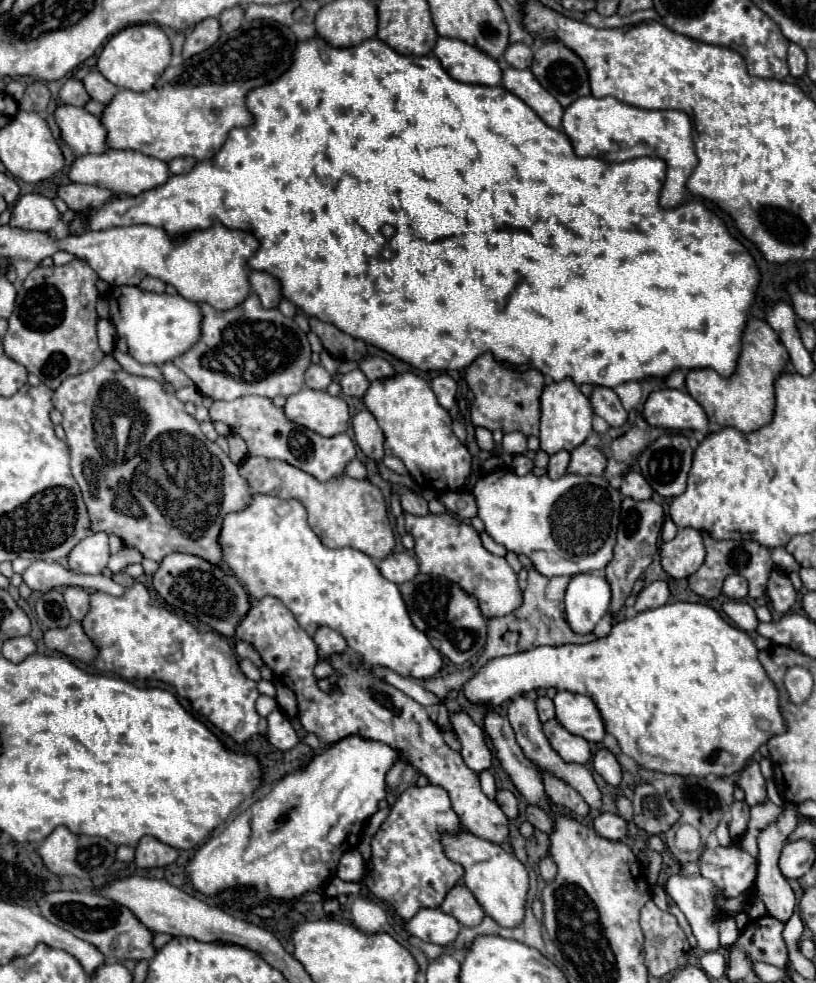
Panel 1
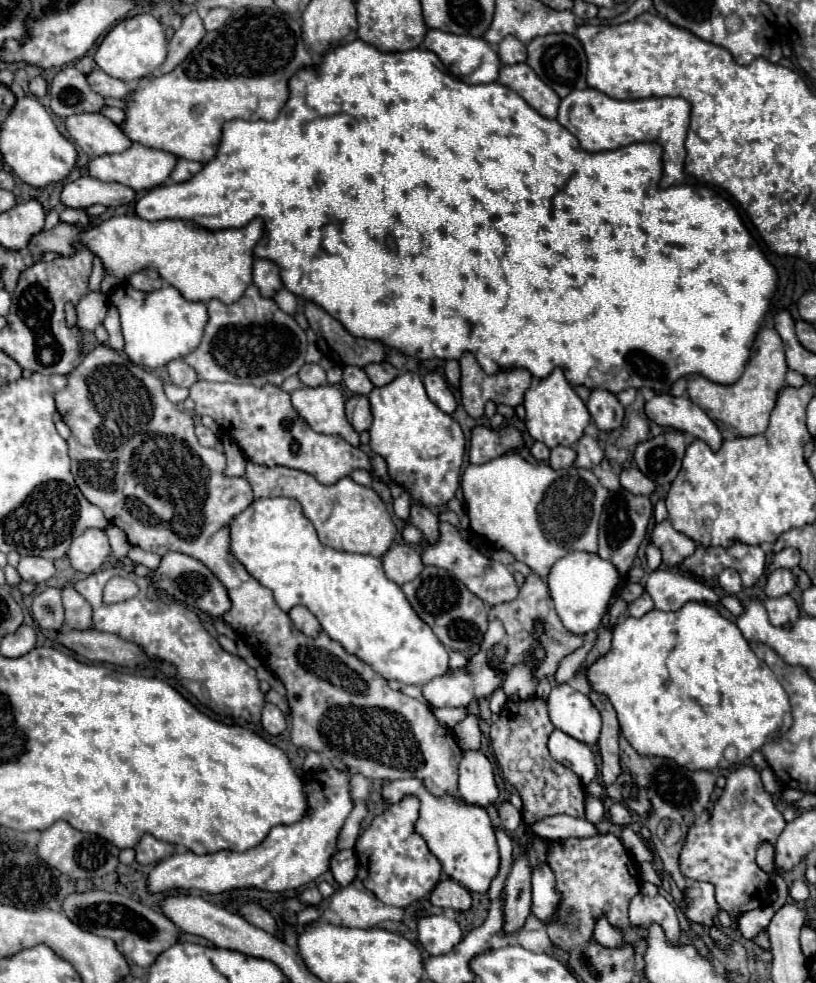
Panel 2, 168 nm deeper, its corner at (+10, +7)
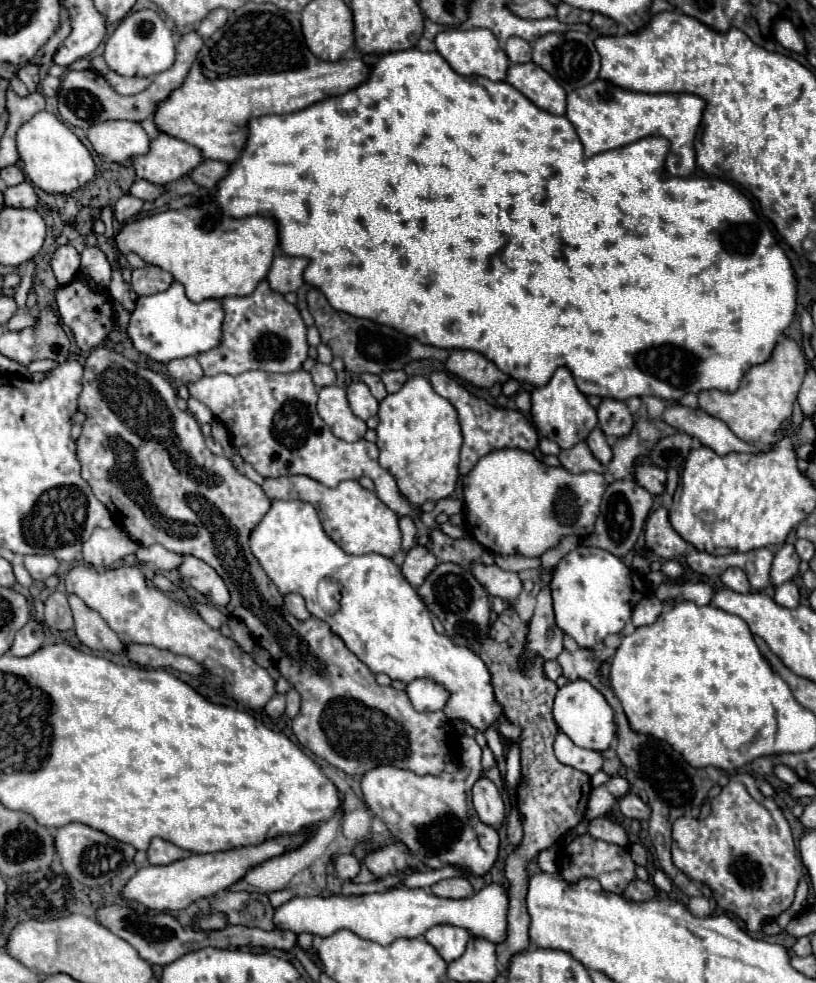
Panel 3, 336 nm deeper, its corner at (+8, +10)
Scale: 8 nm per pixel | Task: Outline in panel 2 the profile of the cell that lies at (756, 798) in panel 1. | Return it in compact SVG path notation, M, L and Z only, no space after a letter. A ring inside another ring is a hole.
M739 766L727 776L727 786L715 804L713 816L703 826L693 826L683 846L679 868L689 880L707 880L715 884L719 906L737 920L743 912L761 908L769 898L771 876L755 864L755 850L761 840L775 842L785 820L769 792L765 792L759 772L753 766Z

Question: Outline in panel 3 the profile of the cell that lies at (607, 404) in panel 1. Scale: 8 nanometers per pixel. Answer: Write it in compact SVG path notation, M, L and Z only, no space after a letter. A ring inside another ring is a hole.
M603 399L597 407L597 417L605 435L625 437L633 429L633 415L623 401Z

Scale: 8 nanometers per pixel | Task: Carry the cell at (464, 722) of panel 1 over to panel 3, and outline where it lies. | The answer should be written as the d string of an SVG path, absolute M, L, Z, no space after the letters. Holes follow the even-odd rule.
M481 777L475 787L473 787L473 805L479 813L479 819L493 827L493 829L499 829L503 825L503 819L505 819L505 805L503 805L503 799L497 791L497 787L487 779L487 777Z

